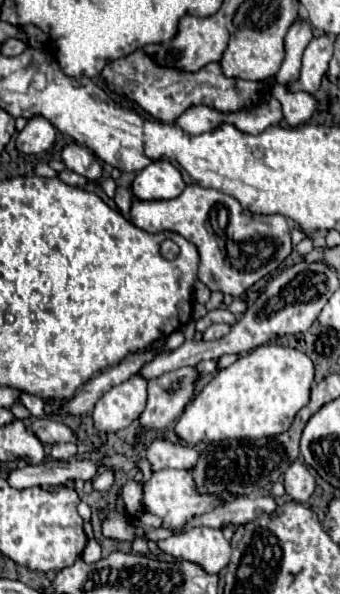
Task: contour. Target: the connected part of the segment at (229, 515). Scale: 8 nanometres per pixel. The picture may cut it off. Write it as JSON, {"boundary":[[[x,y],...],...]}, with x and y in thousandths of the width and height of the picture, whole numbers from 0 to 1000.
{"boundary":[[[762,835],[762,838],[697,838],[697,842],[685,842],[679,848],[644,848],[621,865],[603,865],[603,869],[585,869],[585,872],[568,872],[550,886],[544,886],[544,892],[550,889],[562,889],[562,886],[621,886],[621,889],[656,889],[662,882],[679,882],[679,886],[709,886],[715,879],[744,879],[762,865],[791,865],[791,862],[809,862],[815,859],[815,845],[809,845],[809,838],[803,835]]]}

